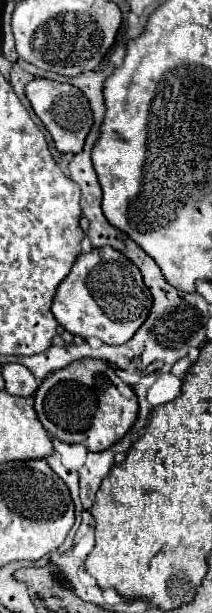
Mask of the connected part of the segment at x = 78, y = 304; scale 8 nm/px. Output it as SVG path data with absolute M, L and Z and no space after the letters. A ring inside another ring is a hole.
M92 248L88 254L80 254L70 274L60 282L52 302L52 314L60 326L70 334L82 338L100 338L104 344L128 342L150 314L152 294L146 288L140 270L118 250Z

